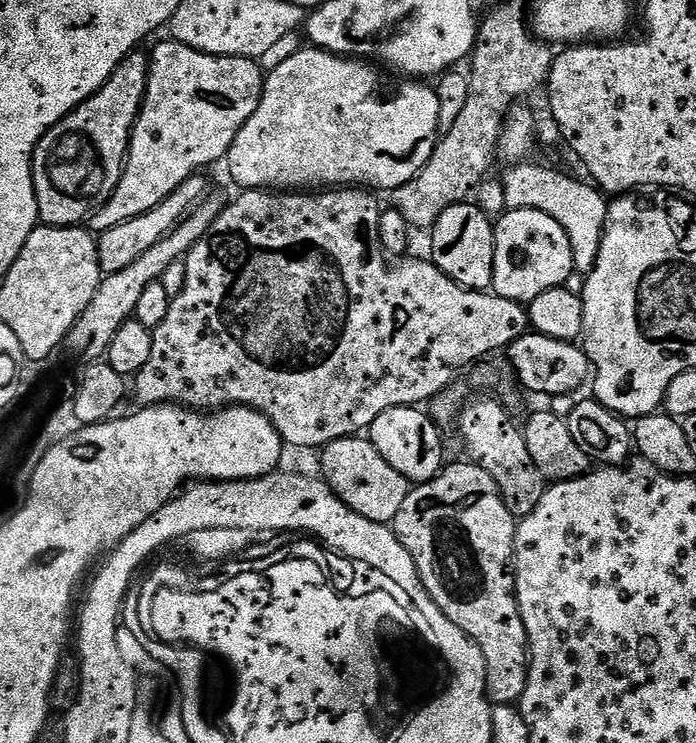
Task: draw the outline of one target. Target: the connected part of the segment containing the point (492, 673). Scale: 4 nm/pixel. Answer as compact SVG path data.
M471 462L465 464L452 464L441 468L440 475L427 480L424 484L417 484L409 491L406 502L402 502L402 510L398 510L396 519L392 521L390 527L396 533L398 542L402 542L402 546L406 546L406 550L414 558L416 569L420 575L420 580L424 584L424 589L430 594L430 598L442 610L442 614L446 614L446 618L450 618L450 622L454 622L463 632L477 644L484 655L484 687L486 695L493 705L511 704L515 705L520 699L520 695L524 693L524 688L528 684L528 635L518 627L517 621L520 618L518 610L518 602L516 601L516 577L514 575L514 557L516 554L516 526L517 517L510 514L510 510L506 506L506 502L502 498L499 486L494 482L494 478L490 478L490 474L486 474L486 470L482 470L479 466Z

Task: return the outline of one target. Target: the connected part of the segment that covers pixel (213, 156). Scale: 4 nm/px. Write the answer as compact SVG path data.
M165 40L165 44L158 45L150 52L148 89L140 108L140 117L132 127L124 173L108 203L92 213L90 228L93 233L105 232L138 214L146 214L146 210L154 210L154 206L174 194L174 190L178 190L182 182L203 173L203 168L208 168L219 160L221 163L231 150L234 138L238 138L238 130L246 126L246 122L260 105L266 76L255 59L247 56L211 56L180 44L177 40Z

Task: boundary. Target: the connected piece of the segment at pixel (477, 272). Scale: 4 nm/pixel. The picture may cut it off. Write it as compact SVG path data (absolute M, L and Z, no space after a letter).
M465 202L450 206L450 210L446 210L446 214L442 214L442 218L438 218L436 225L431 228L430 236L432 236L433 252L431 255L437 261L442 262L444 273L451 280L458 282L463 288L472 288L475 292L486 292L491 289L492 279L494 278L494 242L496 241L496 230L488 213L480 209L479 203Z

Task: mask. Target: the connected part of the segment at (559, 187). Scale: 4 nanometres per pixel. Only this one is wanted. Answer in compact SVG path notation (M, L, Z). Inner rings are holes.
M521 162L511 165L508 173L502 176L506 209L508 210L542 210L542 214L550 214L562 230L566 230L566 238L570 238L572 247L572 267L577 273L587 274L598 262L598 250L602 246L604 228L608 224L609 201L605 193L595 183L583 184L556 168L547 168L544 164Z

